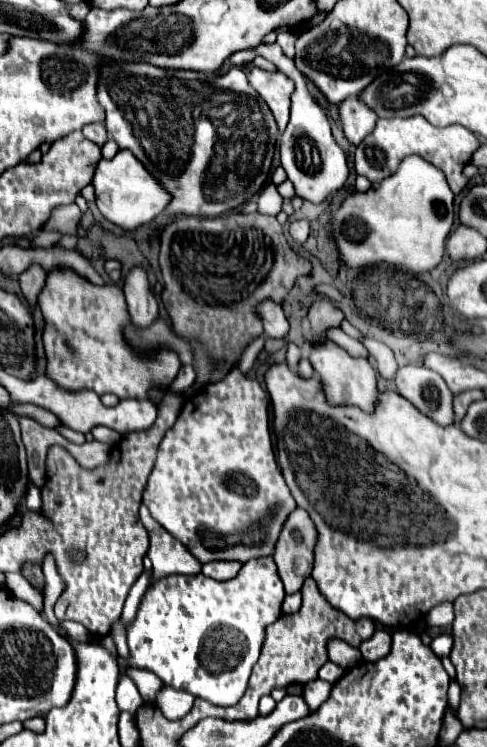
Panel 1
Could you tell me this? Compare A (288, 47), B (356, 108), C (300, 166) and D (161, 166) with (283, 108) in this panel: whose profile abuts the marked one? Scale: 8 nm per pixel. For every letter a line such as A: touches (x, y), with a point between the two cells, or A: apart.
A: apart
B: apart
C: touches (290, 98)
D: touches (265, 103)

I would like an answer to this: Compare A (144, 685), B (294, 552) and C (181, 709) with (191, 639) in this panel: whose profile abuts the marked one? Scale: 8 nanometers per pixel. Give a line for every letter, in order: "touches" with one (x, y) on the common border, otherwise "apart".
A: touches (135, 681)
B: touches (279, 575)
C: touches (181, 690)

